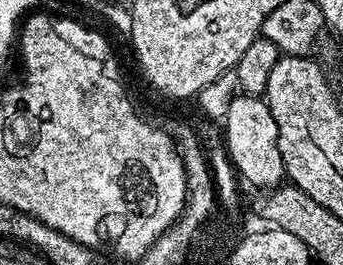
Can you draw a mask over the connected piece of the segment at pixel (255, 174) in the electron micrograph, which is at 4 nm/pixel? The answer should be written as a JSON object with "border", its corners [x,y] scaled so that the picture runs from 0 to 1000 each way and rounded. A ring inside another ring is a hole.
{"border":[[[688,355],[656,445],[656,536],[662,581],[700,664],[708,660],[743,706],[799,713],[828,687],[831,649],[819,562],[808,547],[808,457],[784,411],[776,370],[752,358]]]}

